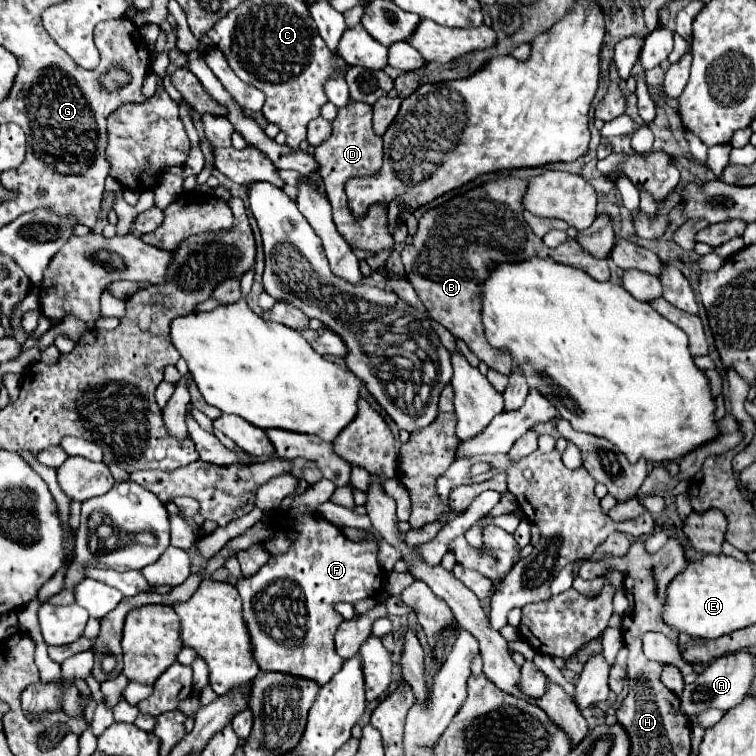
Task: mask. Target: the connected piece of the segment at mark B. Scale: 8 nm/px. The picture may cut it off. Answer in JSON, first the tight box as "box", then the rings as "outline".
{"box":[401,169,609,375],"outline":[[[527,169],[515,171],[509,177],[489,181],[477,189],[467,191],[449,199],[445,205],[439,205],[427,211],[419,219],[419,231],[413,237],[411,247],[405,245],[401,259],[405,273],[421,303],[425,305],[429,317],[441,323],[453,333],[455,339],[467,343],[467,347],[477,355],[481,363],[489,369],[509,375],[513,369],[511,355],[503,349],[495,349],[485,339],[481,323],[481,281],[485,281],[495,263],[517,263],[531,257],[553,259],[561,265],[569,265],[589,273],[595,281],[609,279],[607,261],[597,261],[589,257],[575,239],[563,243],[563,247],[549,249],[543,241],[529,229],[523,219],[523,191],[531,173]]]}

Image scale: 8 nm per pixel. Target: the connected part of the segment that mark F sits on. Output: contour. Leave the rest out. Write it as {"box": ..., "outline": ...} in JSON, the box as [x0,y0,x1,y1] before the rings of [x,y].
{"box":[235,511,383,685],"outline":[[[317,511],[297,515],[289,529],[297,531],[297,537],[293,539],[291,547],[281,555],[269,557],[269,561],[258,573],[238,580],[235,586],[243,599],[243,617],[251,633],[253,655],[261,671],[287,673],[315,681],[317,685],[325,685],[343,667],[341,657],[333,653],[333,633],[337,631],[337,625],[341,625],[343,619],[329,619],[329,605],[337,601],[355,603],[367,597],[375,597],[379,587],[383,589],[381,567],[377,567],[377,543],[355,543],[347,539],[339,527],[331,525]]]}

